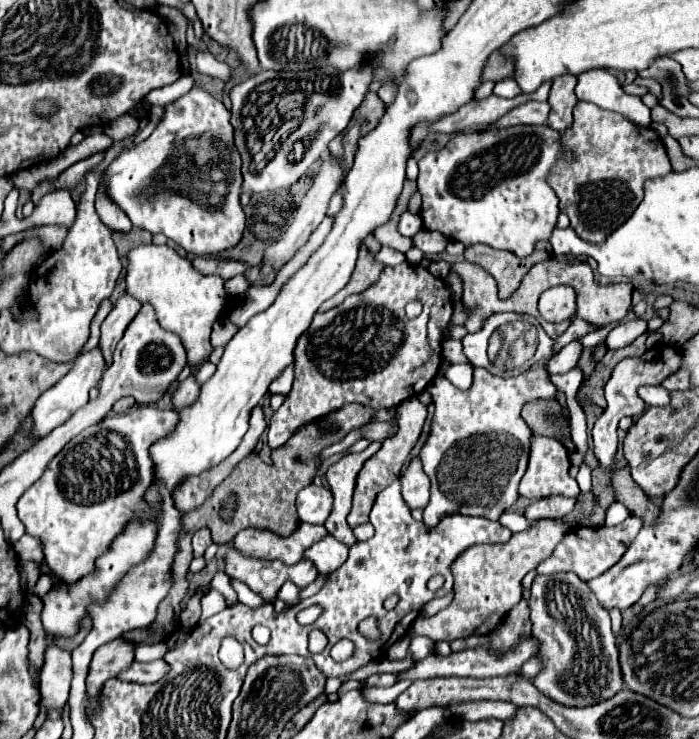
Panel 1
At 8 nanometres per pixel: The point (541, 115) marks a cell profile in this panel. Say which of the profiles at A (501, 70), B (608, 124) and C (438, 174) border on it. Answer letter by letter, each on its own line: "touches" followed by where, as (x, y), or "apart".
A: apart
B: apart
C: touches (517, 125)

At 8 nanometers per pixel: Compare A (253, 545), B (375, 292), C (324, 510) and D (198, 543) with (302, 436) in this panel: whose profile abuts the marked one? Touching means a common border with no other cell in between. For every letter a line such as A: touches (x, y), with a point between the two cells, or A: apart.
A: touches (265, 530)
B: touches (331, 413)
C: touches (295, 501)
D: touches (193, 535)

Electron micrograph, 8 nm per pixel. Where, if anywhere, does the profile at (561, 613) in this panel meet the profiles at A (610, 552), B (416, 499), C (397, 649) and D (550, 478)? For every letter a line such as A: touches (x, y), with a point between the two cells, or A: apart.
A: touches (565, 571)
B: apart
C: apart
D: apart

